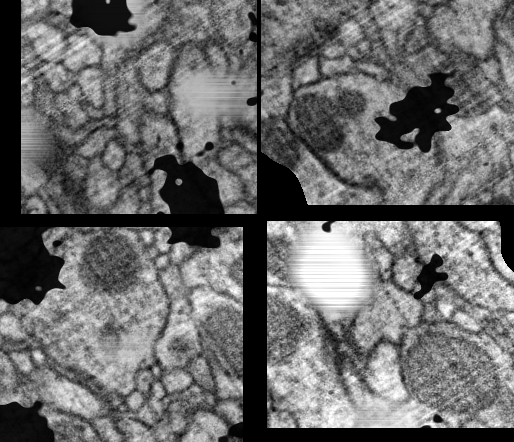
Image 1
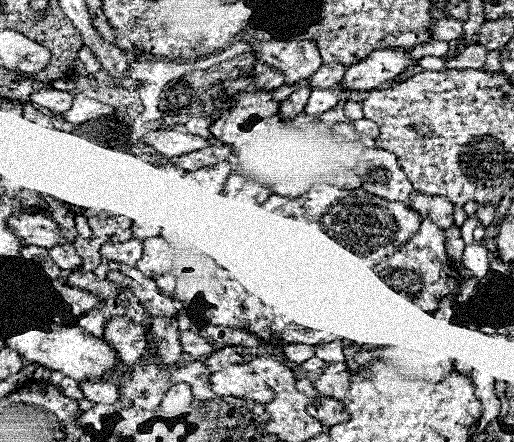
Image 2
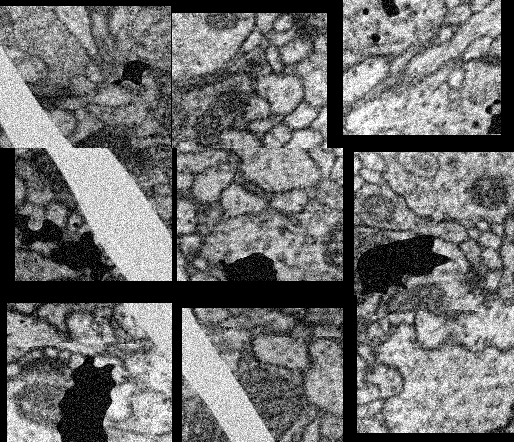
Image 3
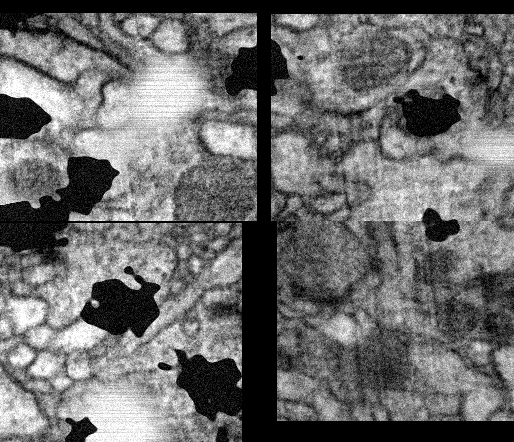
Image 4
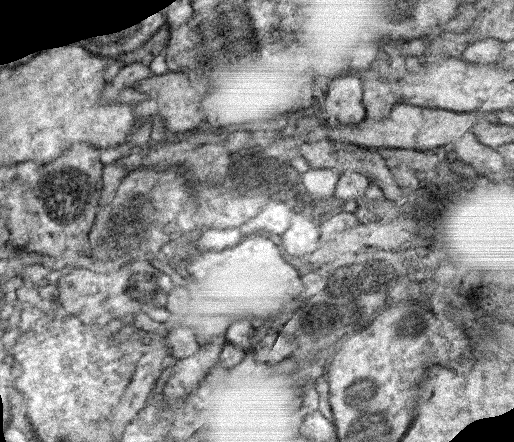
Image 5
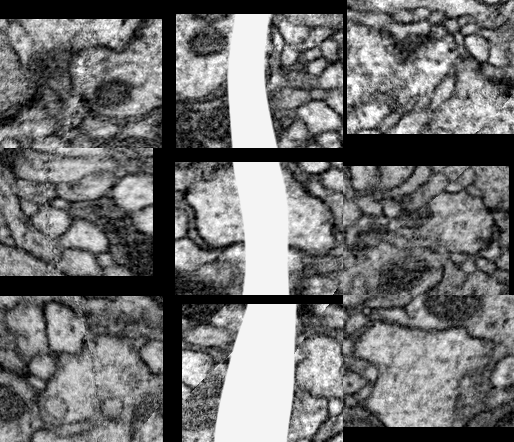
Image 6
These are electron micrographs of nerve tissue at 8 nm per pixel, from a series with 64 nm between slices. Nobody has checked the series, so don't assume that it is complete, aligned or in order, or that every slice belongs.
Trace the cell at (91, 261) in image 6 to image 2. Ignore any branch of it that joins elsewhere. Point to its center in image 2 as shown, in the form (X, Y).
(166, 333)

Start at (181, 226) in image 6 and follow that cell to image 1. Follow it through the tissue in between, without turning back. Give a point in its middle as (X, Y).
(48, 41)

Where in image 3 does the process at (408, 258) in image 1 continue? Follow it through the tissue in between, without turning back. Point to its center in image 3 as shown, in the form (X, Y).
(366, 395)

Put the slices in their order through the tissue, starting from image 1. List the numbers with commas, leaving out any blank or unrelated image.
1, 2, 3, 4, 5, 6

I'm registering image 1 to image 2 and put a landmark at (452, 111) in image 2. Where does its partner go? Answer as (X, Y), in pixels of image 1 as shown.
(78, 315)

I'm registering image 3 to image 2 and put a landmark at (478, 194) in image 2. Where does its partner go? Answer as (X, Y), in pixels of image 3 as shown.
(486, 219)

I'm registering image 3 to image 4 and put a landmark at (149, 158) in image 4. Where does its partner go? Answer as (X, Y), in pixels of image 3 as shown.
(160, 382)

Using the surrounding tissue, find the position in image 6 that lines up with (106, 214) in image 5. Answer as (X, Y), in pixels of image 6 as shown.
(415, 293)

